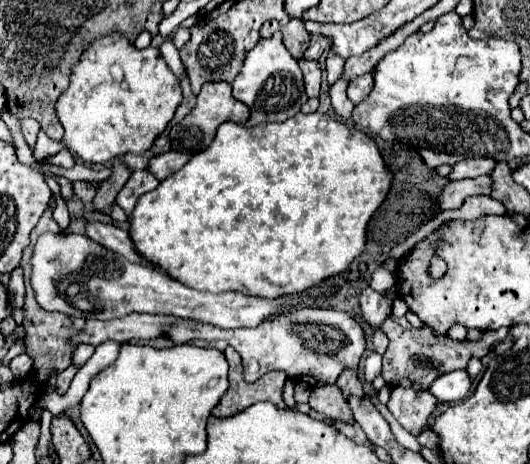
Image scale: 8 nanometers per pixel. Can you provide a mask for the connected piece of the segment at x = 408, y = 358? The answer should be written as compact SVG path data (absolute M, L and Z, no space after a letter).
M388 316L382 324L380 330L388 336L388 348L382 356L382 378L386 380L388 386L402 386L402 388L428 388L432 384L432 380L444 372L452 372L452 370L464 370L468 360L476 354L476 358L484 358L494 346L496 342L502 342L508 336L508 328L500 328L500 330L490 330L490 332L482 332L482 336L474 342L470 340L462 340L462 342L454 342L448 336L434 336L434 332L430 332L430 328L410 328L404 330L392 316Z

